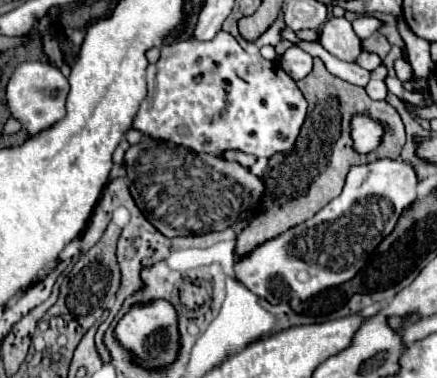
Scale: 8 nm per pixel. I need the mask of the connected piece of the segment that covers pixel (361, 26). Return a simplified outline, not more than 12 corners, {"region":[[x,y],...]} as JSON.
{"region":[[359,16],[353,30],[361,40],[367,40],[383,26],[375,16]]}

